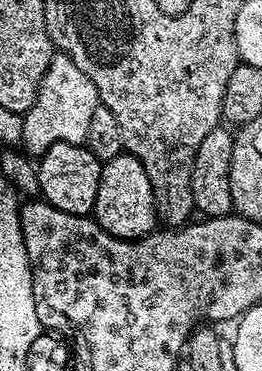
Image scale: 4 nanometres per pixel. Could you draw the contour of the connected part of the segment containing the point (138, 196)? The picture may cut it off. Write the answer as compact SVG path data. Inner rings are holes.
M124 152L103 163L93 217L105 232L118 238L143 238L156 229L155 197L141 160Z

